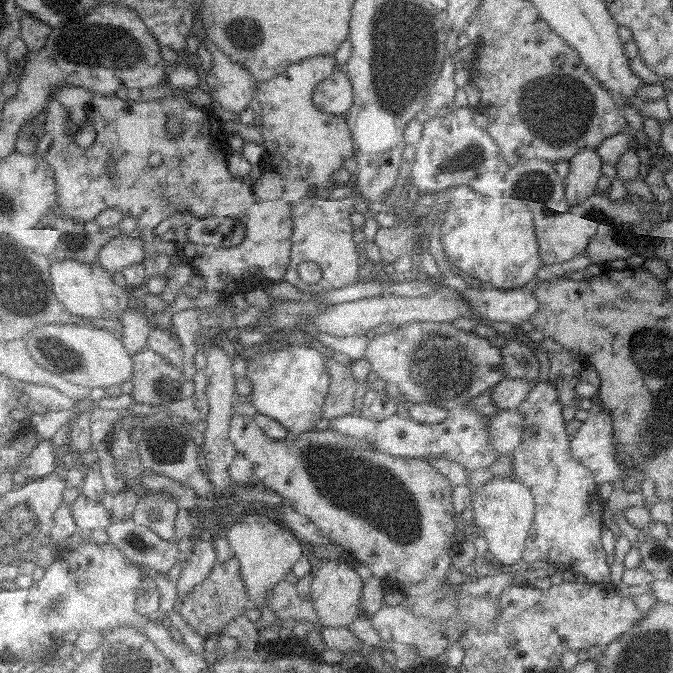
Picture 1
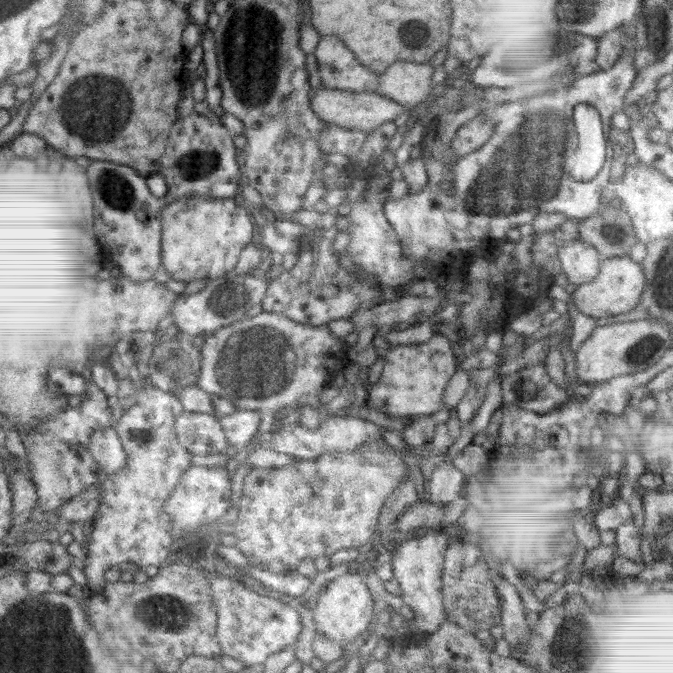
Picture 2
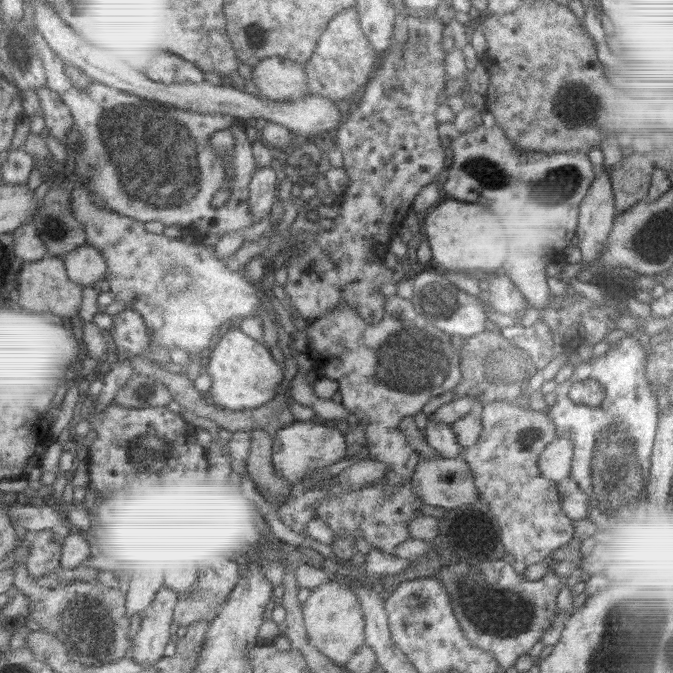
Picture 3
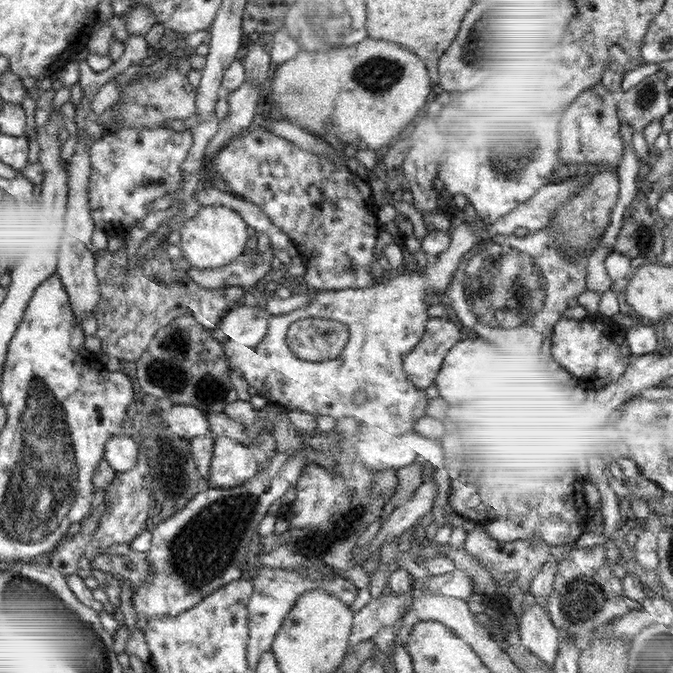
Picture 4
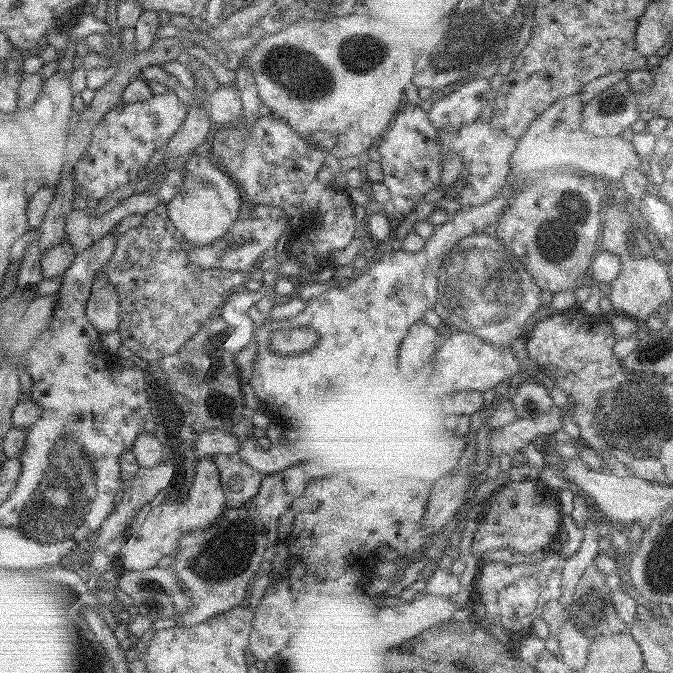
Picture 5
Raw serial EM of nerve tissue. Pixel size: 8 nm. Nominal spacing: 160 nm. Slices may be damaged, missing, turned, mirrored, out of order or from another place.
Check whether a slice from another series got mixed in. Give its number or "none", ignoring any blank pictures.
none

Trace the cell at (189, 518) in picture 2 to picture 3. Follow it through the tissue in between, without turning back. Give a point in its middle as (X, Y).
(447, 484)

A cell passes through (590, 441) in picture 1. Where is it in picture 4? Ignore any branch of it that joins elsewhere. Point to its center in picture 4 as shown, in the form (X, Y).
(121, 454)

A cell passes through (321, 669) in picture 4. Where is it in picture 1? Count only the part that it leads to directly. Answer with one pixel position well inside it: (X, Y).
(337, 592)

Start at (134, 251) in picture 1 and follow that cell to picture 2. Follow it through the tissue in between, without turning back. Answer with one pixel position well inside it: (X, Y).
(579, 263)

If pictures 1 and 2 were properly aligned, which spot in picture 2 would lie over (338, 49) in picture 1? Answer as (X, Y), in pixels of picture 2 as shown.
(317, 49)

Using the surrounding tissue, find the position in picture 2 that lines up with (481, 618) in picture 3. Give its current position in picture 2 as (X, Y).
(191, 618)

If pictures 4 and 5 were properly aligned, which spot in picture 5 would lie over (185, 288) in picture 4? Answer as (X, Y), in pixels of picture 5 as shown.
(179, 269)

